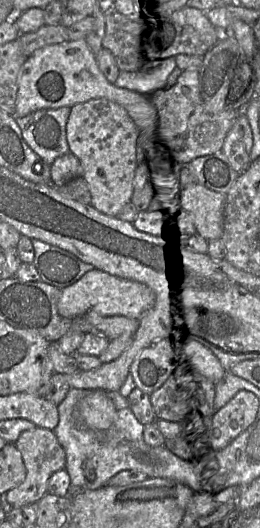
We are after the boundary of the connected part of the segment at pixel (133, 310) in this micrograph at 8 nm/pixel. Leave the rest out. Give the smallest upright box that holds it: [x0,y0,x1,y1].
[57,268,155,319]

